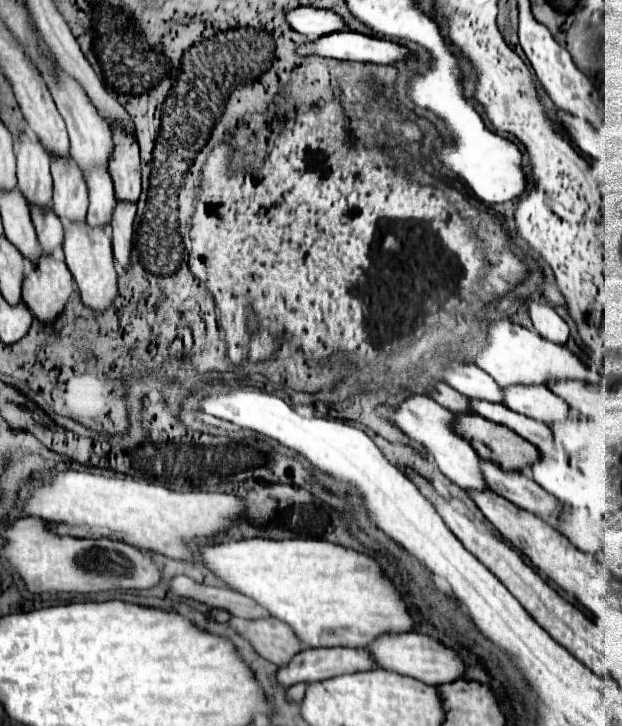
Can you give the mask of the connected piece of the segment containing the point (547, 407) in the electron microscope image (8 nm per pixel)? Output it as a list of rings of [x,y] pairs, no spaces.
[[[507,385],[501,387],[503,405],[527,415],[535,421],[551,423],[551,419],[569,419],[569,409],[563,399],[551,395],[543,385]]]

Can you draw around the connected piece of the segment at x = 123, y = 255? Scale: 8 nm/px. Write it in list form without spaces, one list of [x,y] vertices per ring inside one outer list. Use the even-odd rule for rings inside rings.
[[[117,201],[113,209],[111,229],[113,229],[113,255],[121,267],[129,265],[129,249],[133,239],[133,219],[137,205],[131,201]]]

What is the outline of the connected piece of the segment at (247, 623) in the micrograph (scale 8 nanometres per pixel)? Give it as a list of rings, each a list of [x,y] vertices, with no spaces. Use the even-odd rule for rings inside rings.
[[[231,617],[229,625],[251,643],[253,651],[261,655],[263,659],[283,665],[289,663],[291,655],[299,653],[303,647],[291,635],[291,629],[285,623],[279,623],[279,619],[239,619]]]

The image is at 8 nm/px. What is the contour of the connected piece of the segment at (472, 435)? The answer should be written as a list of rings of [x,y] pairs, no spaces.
[[[475,413],[455,415],[453,417],[453,431],[459,437],[463,437],[465,441],[469,441],[481,459],[491,459],[491,461],[499,463],[505,471],[521,471],[523,467],[527,467],[527,463],[531,463],[531,459],[539,459],[537,447],[531,447],[531,443],[527,443],[525,439],[519,439],[519,435],[515,435],[511,429],[497,425],[497,423],[491,423]]]

